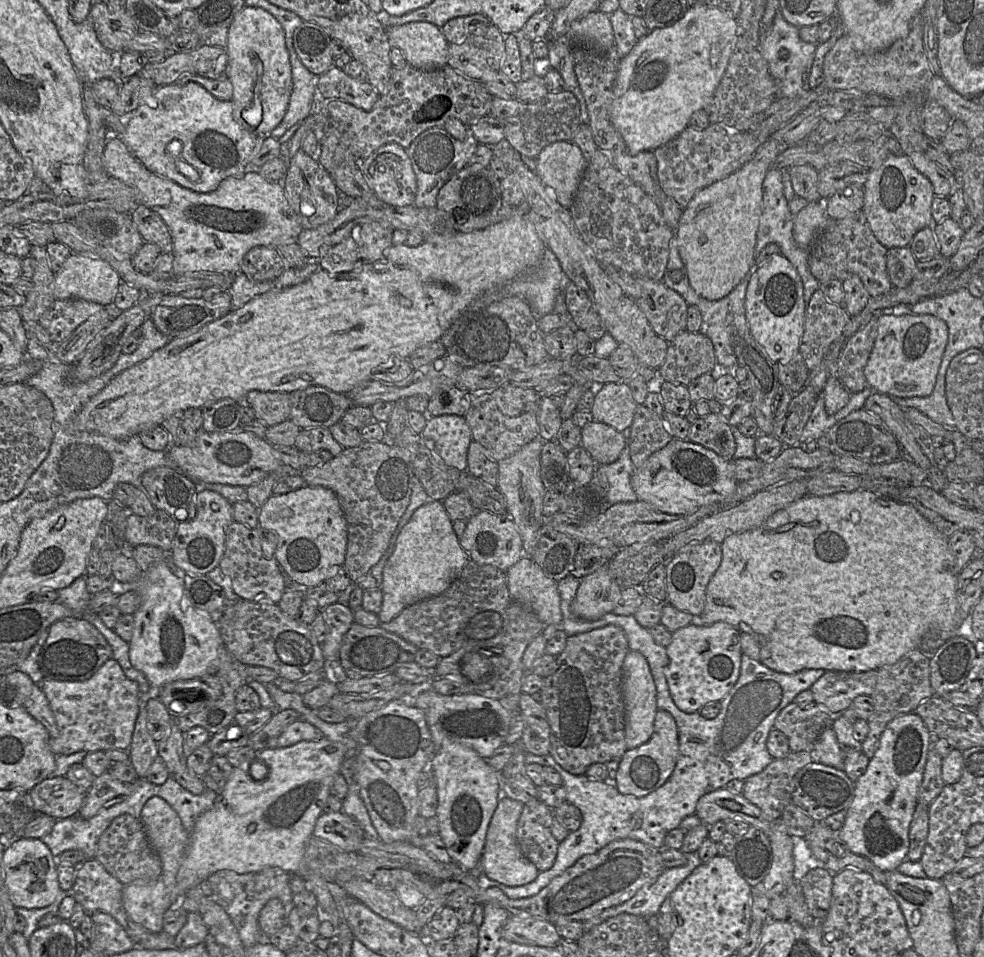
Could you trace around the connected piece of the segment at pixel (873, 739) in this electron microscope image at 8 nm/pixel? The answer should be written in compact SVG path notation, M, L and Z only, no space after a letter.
M915 648L902 656L896 663L877 669L878 680L874 692L871 694L874 712L867 720L869 732L862 742L862 752L869 759L874 755L880 736L891 720L899 715L914 712L919 704L934 696L930 681L930 659L931 656Z

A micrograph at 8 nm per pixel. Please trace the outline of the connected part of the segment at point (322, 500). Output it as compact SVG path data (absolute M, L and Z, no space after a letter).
M306 486L287 494L272 495L259 510L259 527L277 534L275 552L271 553L268 540L263 539L264 556L275 558L293 583L304 587L315 587L331 576L338 567L343 566L347 548L347 522L336 494L322 486Z

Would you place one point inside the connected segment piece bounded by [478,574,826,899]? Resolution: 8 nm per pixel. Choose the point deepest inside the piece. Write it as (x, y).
(712, 752)

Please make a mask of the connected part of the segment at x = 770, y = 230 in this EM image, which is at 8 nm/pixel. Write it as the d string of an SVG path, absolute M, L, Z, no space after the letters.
M771 167L765 175L762 185L761 216L756 237L754 259L769 243L776 243L780 247L780 253L785 256L795 267L802 279L804 287L804 300L806 308L813 293L819 288L819 281L812 275L808 265L808 250L801 248L793 237L794 217L784 196L782 182L782 169Z

